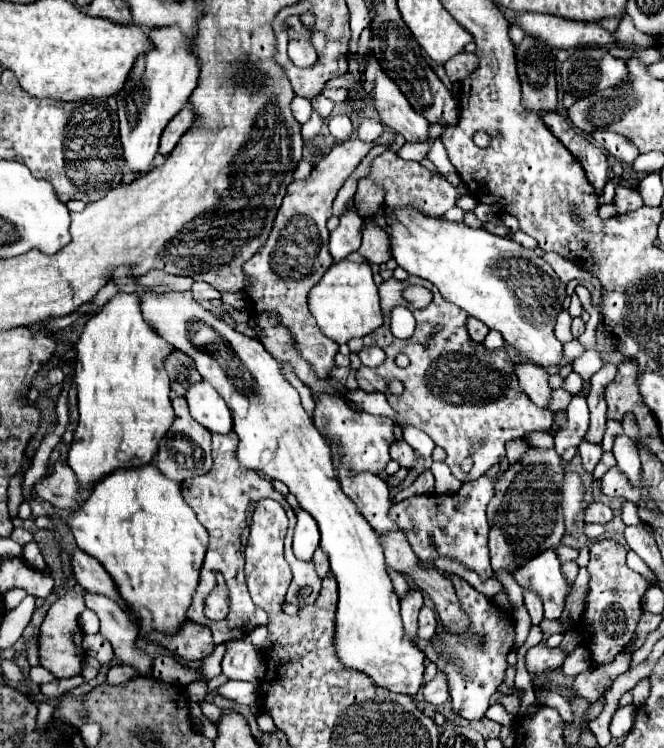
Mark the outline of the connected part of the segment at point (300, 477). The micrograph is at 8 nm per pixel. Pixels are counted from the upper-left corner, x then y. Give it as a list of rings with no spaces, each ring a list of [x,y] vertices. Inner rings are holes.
[[[128,266],[116,268],[110,282],[118,286],[118,292],[138,294],[146,324],[172,344],[174,350],[188,354],[200,376],[208,380],[226,400],[234,418],[234,432],[240,438],[240,464],[262,472],[272,480],[284,482],[296,496],[298,504],[316,518],[322,534],[320,544],[328,554],[332,572],[338,580],[340,596],[334,630],[338,660],[350,670],[364,672],[380,688],[414,696],[422,686],[426,656],[404,634],[398,596],[392,588],[390,576],[386,574],[384,550],[378,534],[364,520],[354,502],[342,492],[332,466],[330,446],[304,412],[296,388],[292,388],[282,376],[280,364],[270,352],[266,352],[260,340],[236,332],[224,320],[202,308],[194,300],[192,290],[158,294],[150,288],[138,286],[136,276],[132,276]],[[204,326],[214,330],[216,340],[196,346],[194,334]]]

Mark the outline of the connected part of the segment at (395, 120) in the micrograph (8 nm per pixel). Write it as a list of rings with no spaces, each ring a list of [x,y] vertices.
[[[372,48],[366,56],[366,72],[362,88],[374,98],[380,122],[402,134],[408,142],[428,140],[428,122],[424,116],[412,110],[396,82],[386,76],[380,62],[372,56]]]

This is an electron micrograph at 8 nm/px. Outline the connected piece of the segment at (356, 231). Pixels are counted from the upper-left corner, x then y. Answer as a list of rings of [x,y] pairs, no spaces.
[[[350,204],[340,216],[340,226],[330,232],[330,254],[334,260],[344,260],[350,252],[356,252],[360,248],[364,226],[366,220],[358,214],[356,206]]]

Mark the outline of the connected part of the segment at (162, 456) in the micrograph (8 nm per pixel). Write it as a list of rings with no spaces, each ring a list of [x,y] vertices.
[[[174,398],[172,400],[172,406],[174,406],[174,412],[176,412],[176,418],[168,430],[168,434],[164,436],[164,440],[160,442],[160,450],[158,450],[158,456],[156,456],[156,466],[158,470],[174,480],[174,482],[184,482],[188,478],[194,478],[194,476],[200,476],[204,472],[210,470],[212,466],[212,456],[210,456],[210,430],[204,428],[202,424],[198,424],[190,412],[188,412],[188,404],[184,398]]]

